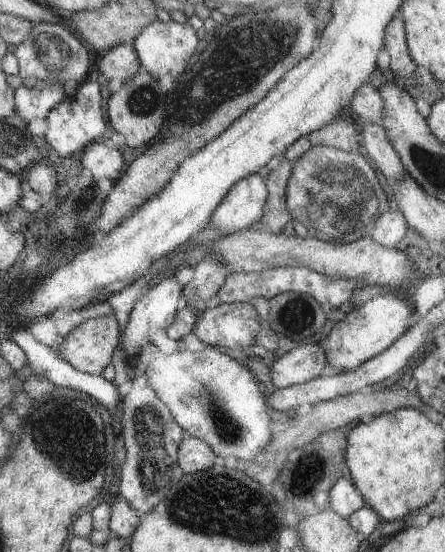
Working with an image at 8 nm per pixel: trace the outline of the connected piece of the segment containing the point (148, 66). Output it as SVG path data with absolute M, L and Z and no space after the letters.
M160 19L146 25L142 32L132 40L139 66L158 80L163 75L170 74L173 77L180 75L186 69L186 65L194 59L194 53L200 51L200 43L194 29L187 22L176 23L171 20L164 23Z

